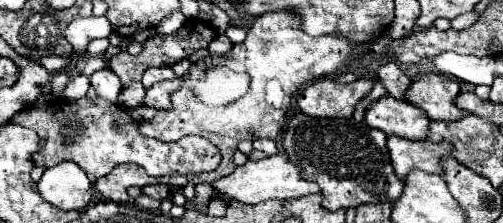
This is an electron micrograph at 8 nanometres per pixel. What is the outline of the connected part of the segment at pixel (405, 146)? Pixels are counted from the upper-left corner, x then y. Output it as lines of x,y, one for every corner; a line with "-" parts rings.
388,136
390,160
394,172
400,180
404,180
412,170
424,170
430,174
444,174
442,158
452,156
452,144
434,144
434,142
414,142
402,140
400,136

